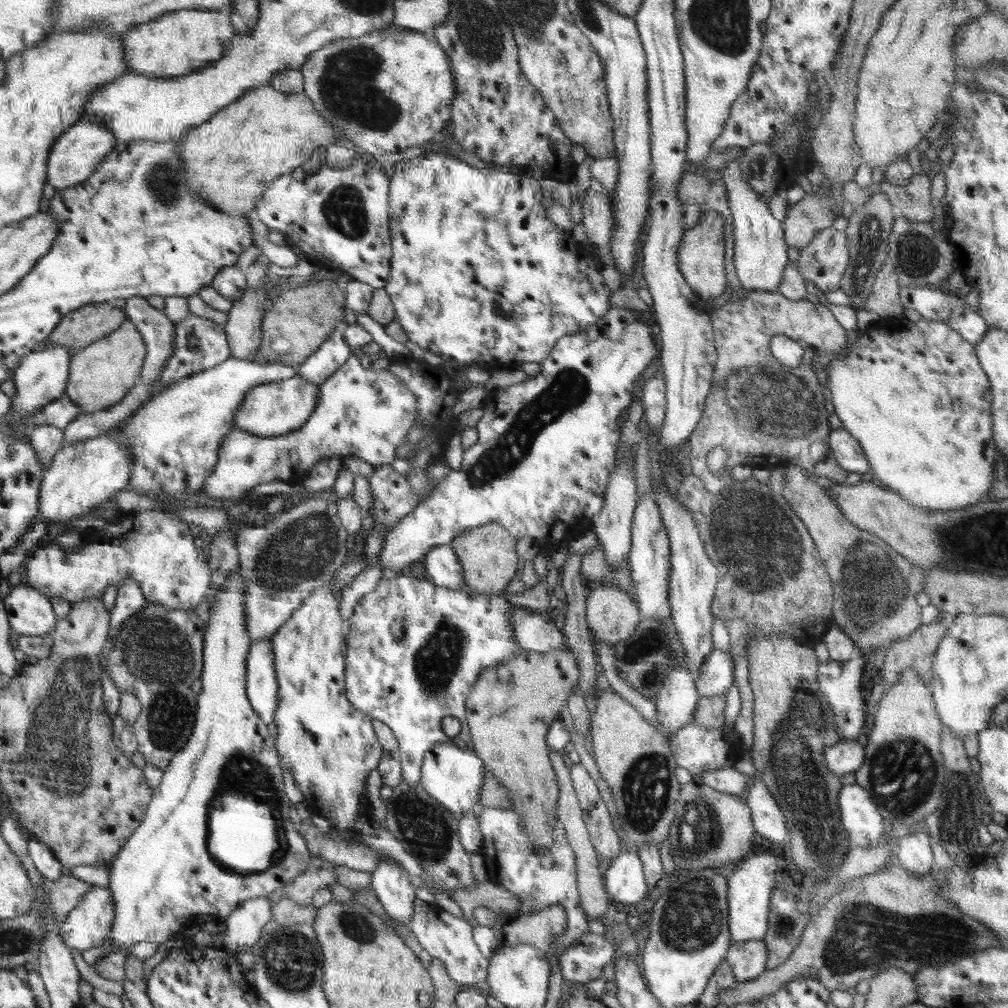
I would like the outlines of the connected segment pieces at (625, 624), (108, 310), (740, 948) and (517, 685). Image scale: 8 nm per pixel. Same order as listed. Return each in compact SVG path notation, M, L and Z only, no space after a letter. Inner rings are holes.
M616 586L591 590L585 601L589 630L606 644L624 642L642 620L637 601Z
M114 302L89 303L63 316L56 332L52 331L52 340L48 340L47 346L65 346L75 354L116 331L124 320L126 310L116 307Z
M750 940L733 943L725 959L738 982L748 981L767 970L768 949L764 940Z
M522 649L505 661L496 668L484 668L471 686L465 700L470 741L474 744L476 754L483 760L488 775L497 778L505 788L508 808L521 816L533 850L542 852L551 843L551 820L558 815L555 808L559 797L559 784L545 740L548 727L565 714L564 706L568 697L579 684L577 658L571 651L551 650L541 653Z

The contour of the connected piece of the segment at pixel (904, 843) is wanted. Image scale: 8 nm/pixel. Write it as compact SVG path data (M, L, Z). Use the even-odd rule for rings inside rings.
M911 831L902 839L897 839L897 865L908 870L914 876L922 878L930 874L935 865L931 839L924 832Z

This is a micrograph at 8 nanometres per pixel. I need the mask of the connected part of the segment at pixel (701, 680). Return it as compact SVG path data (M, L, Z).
M714 649L708 660L704 660L704 668L700 668L697 677L694 678L696 692L701 697L724 695L735 680L735 663L729 652Z

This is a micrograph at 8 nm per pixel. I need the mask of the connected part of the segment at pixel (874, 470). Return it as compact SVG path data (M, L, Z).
M920 319L916 321L912 320L904 320L902 324L900 323L900 334L896 336L896 342L894 342L894 338L884 338L881 339L880 334L878 335L878 339L875 338L864 338L866 334L860 334L858 338L856 338L856 342L854 342L847 354L840 354L831 358L829 362L829 366L827 365L827 390L828 390L828 398L832 400L832 404L834 405L834 410L836 411L836 415L840 421L842 421L843 430L846 430L850 435L852 435L859 443L860 447L864 450L864 454L866 454L869 468L870 468L870 478L877 481L882 486L885 486L888 489L892 489L893 491L898 492L900 496L903 496L906 500L909 500L911 503L915 505L926 507L926 508L944 508L944 510L948 510L948 508L964 508L964 506L968 506L968 504L973 505L974 503L984 503L986 502L986 496L989 494L990 487L992 486L992 469L994 466L994 462L998 451L996 451L996 445L994 445L994 441L992 440L992 390L989 378L987 374L982 370L980 366L978 357L976 356L975 345L967 340L964 340L955 330L952 330L945 322L936 322L928 319Z

